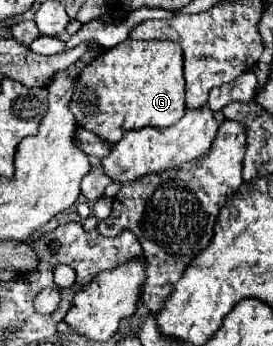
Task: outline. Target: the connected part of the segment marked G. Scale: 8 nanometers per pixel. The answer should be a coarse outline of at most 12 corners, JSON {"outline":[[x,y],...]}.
{"outline":[[120,42],[70,110],[110,144],[186,112],[182,48]]}

